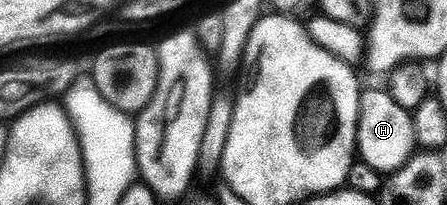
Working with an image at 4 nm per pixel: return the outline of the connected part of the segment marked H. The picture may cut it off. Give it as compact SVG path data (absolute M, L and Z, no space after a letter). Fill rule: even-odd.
M384 87L362 91L357 127L357 155L360 163L382 174L397 172L418 151L413 112L399 106Z

